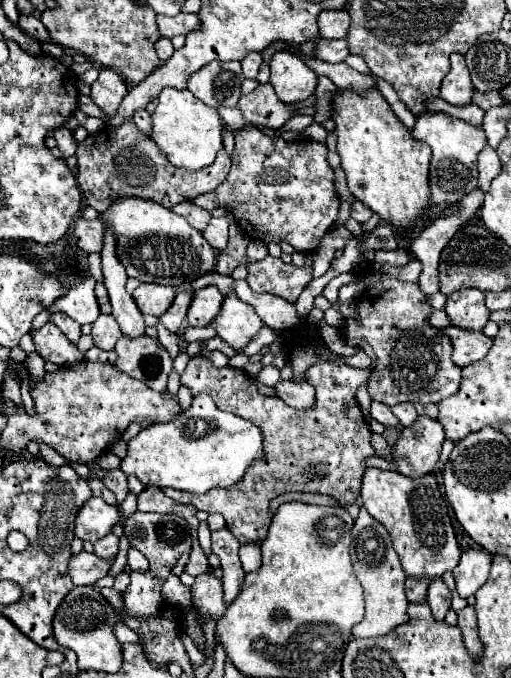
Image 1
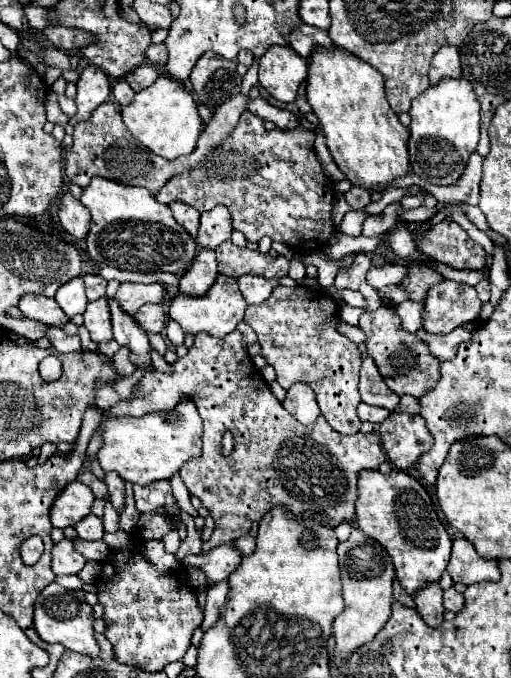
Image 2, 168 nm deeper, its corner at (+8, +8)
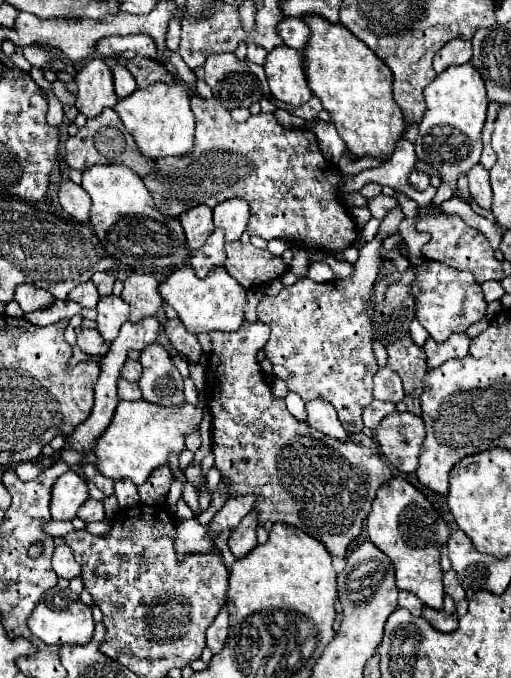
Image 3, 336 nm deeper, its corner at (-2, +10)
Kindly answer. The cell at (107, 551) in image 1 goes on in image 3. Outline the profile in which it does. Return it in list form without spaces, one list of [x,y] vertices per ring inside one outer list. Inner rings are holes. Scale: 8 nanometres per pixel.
[[[88,499],[88,501],[78,509],[78,517],[80,517],[84,523],[102,521],[102,519],[104,519],[104,507],[102,507],[102,501]]]

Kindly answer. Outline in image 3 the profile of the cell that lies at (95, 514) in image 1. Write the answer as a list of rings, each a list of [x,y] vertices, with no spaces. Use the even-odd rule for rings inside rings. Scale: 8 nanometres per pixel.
[[[66,471],[52,489],[52,501],[50,501],[50,515],[56,521],[70,521],[78,507],[88,499],[88,487],[82,477],[76,475],[76,471]]]

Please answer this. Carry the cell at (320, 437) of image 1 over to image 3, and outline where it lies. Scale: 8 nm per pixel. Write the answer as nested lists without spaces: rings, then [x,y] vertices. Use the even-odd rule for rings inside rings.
[[[242,321],[242,327],[234,333],[212,331],[212,353],[206,377],[206,403],[212,411],[214,437],[212,449],[216,457],[216,467],[228,479],[230,497],[236,495],[256,495],[254,509],[258,511],[260,525],[264,523],[284,523],[302,529],[310,537],[316,537],[332,557],[346,557],[352,543],[362,535],[364,521],[370,513],[372,499],[390,477],[390,467],[378,451],[372,437],[364,433],[354,433],[348,441],[336,441],[310,429],[310,425],[296,421],[282,399],[272,397],[270,381],[264,377],[256,353],[266,345],[270,327],[262,321]]]

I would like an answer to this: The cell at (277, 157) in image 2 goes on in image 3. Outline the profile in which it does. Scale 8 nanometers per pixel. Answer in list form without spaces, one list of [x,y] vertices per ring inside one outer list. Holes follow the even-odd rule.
[[[198,95],[190,99],[190,107],[196,117],[194,149],[186,153],[186,157],[168,157],[156,161],[156,173],[142,177],[160,213],[166,213],[168,217],[180,217],[186,209],[192,209],[198,203],[216,207],[230,197],[240,197],[250,203],[250,235],[258,235],[266,241],[284,239],[304,249],[326,249],[332,253],[342,251],[356,241],[358,229],[354,219],[338,199],[340,173],[334,163],[324,159],[312,131],[284,129],[274,115],[266,113],[252,115],[248,121],[236,123],[216,99],[202,99]]]

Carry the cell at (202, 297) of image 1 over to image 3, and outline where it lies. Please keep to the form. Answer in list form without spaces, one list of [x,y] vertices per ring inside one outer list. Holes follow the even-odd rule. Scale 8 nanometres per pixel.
[[[214,229],[202,249],[192,251],[190,255],[190,265],[194,267],[198,277],[206,277],[214,265],[224,265],[226,253],[224,253],[224,233],[222,229]]]

